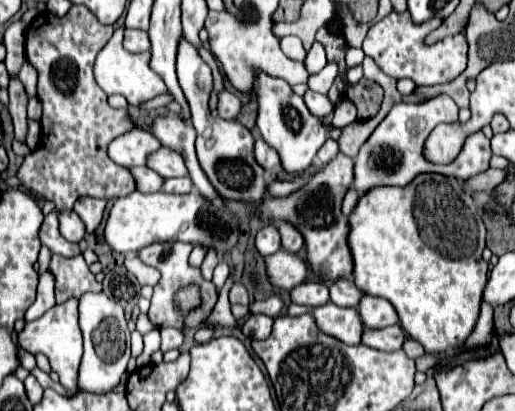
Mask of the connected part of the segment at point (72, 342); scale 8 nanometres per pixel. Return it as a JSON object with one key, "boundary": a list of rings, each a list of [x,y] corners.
{"boundary":[[[69,299],[67,303],[51,307],[37,321],[25,323],[25,329],[19,333],[19,345],[33,355],[43,353],[49,359],[51,369],[59,375],[61,385],[73,393],[81,391],[77,383],[79,379],[77,371],[79,371],[79,361],[81,361],[81,351],[83,351],[81,341],[83,337],[81,337],[81,327],[79,327],[79,317],[77,317],[77,299]]]}

